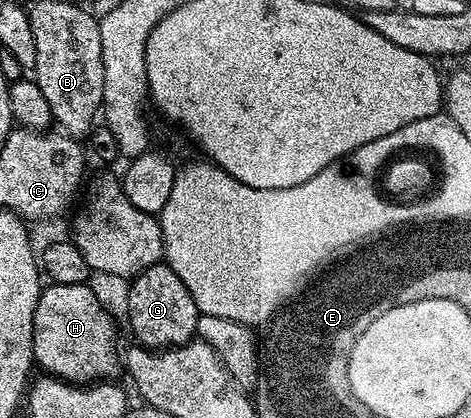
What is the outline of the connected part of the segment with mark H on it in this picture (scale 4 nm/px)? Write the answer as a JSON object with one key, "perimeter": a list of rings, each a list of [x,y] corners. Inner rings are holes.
{"perimeter":[[[48,284],[40,292],[33,315],[34,364],[38,368],[40,365],[44,374],[76,385],[114,378],[115,368],[121,365],[121,349],[119,353],[115,346],[115,325],[89,286]]]}

